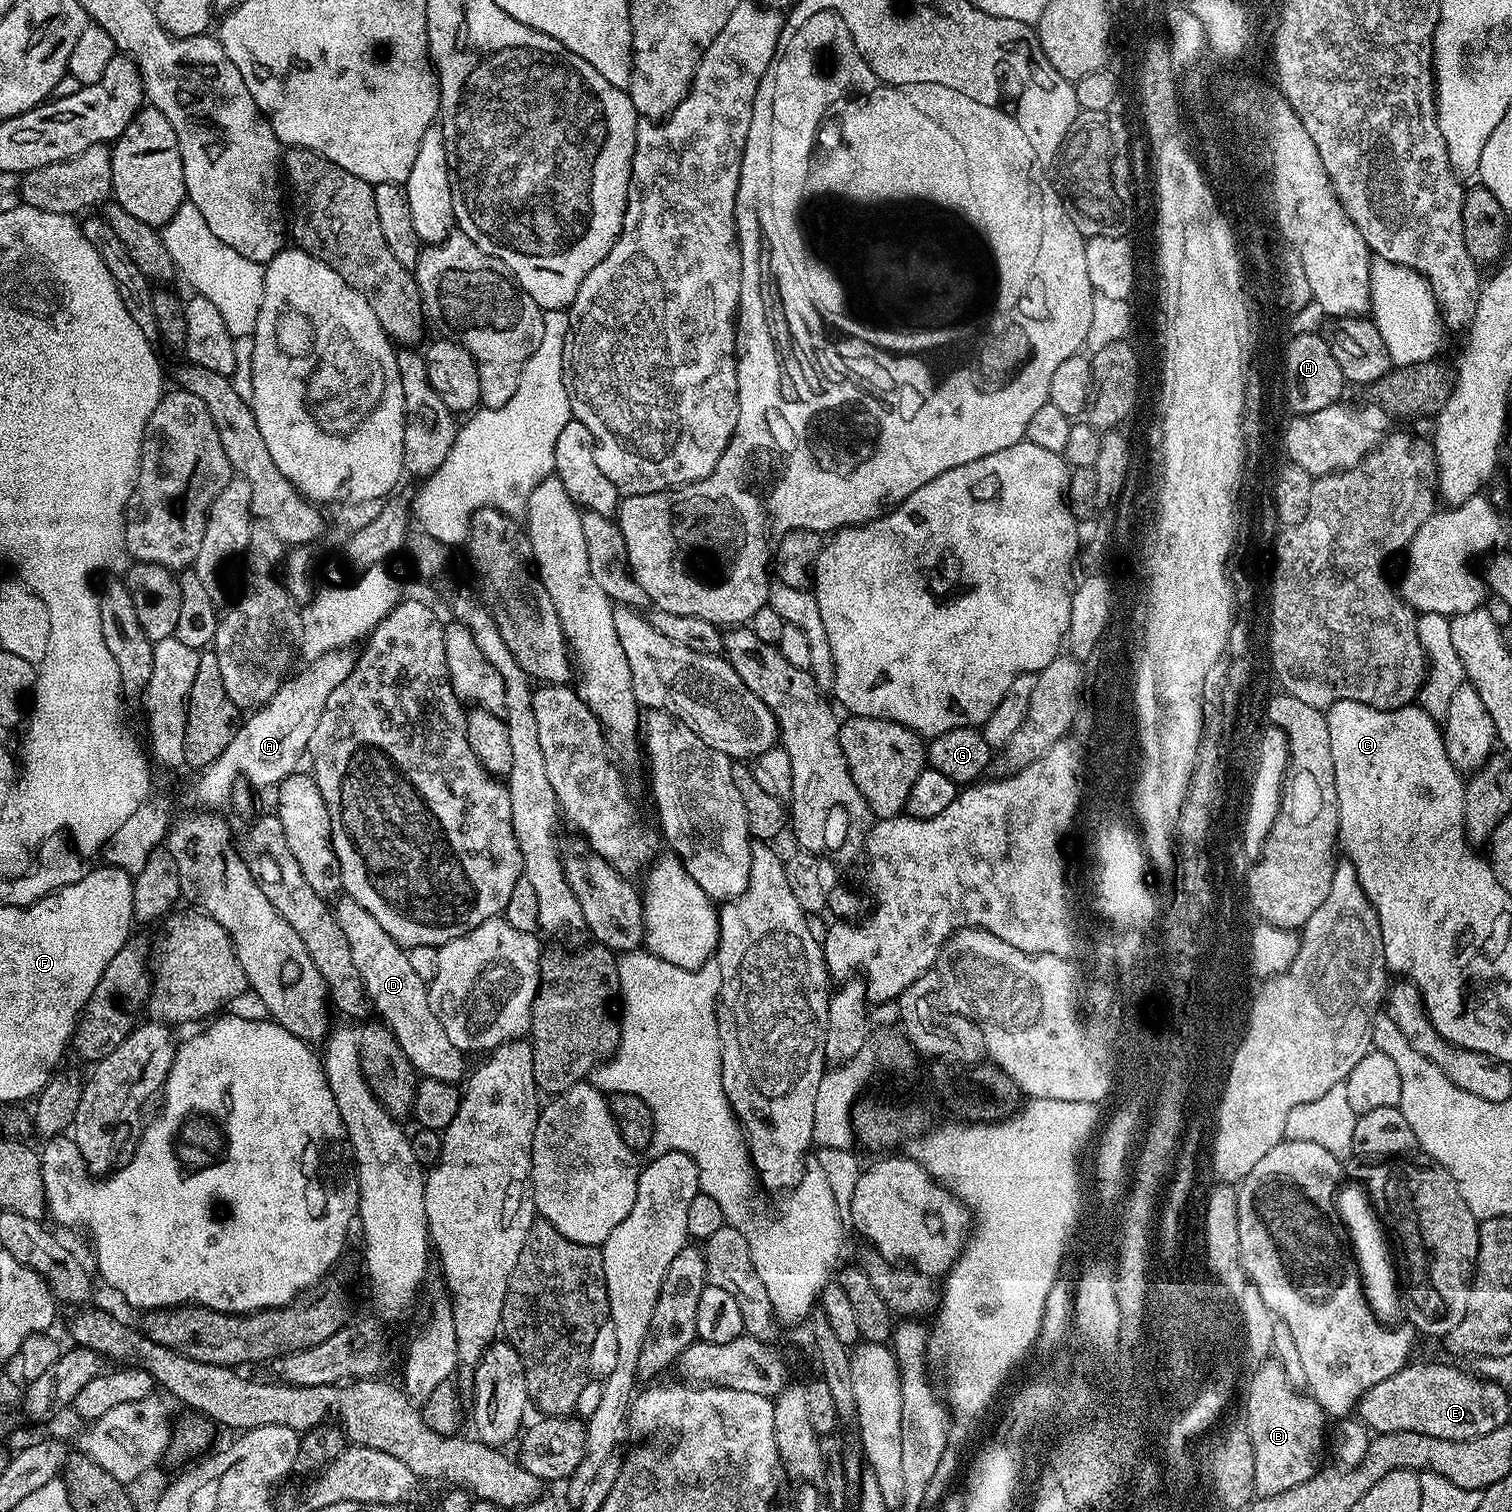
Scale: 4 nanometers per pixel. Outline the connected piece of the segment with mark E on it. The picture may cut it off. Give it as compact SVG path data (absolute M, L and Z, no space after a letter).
M1409 1363L1408 1367L1403 1368L1398 1374L1386 1378L1386 1382L1378 1382L1378 1386L1374 1386L1360 1399L1359 1419L1365 1428L1376 1434L1413 1432L1430 1434L1430 1438L1439 1440L1473 1440L1482 1434L1490 1434L1490 1430L1498 1430L1503 1424L1509 1423L1510 1402L1497 1384L1469 1372L1463 1372L1460 1368L1450 1368L1446 1364Z

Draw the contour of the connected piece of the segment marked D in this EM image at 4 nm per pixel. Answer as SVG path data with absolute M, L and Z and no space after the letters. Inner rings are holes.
M341 895L336 902L336 921L338 926L342 926L342 934L346 934L350 954L354 957L354 966L358 966L358 974L362 974L368 1002L375 1015L377 1012L380 1015L377 1017L392 1031L394 1038L398 1038L402 1054L410 1058L412 1067L421 1077L459 1085L466 1076L465 1057L457 1048L452 1047L450 1038L446 1038L446 1030L442 1030L442 1022L434 1018L434 1010L430 1010L428 1001L428 985L414 970L414 966L410 966L408 952L396 944L394 938L390 938L390 934L386 934L386 930L378 926L374 914L354 902L352 896Z

